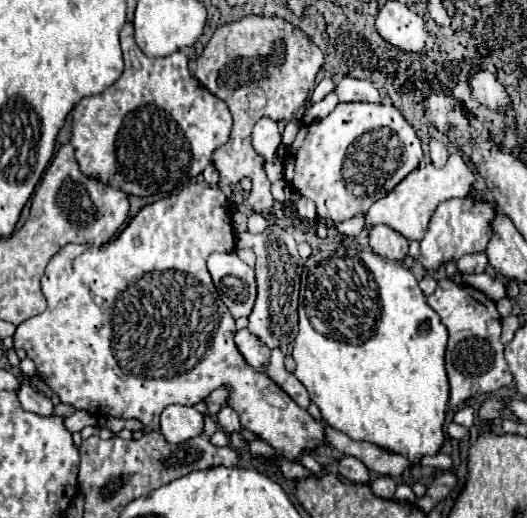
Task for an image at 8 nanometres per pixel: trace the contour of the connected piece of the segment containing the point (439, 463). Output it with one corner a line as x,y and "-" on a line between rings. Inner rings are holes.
439,453
435,457
423,457
421,465
433,465
439,470
449,470
453,467
453,461
449,455

